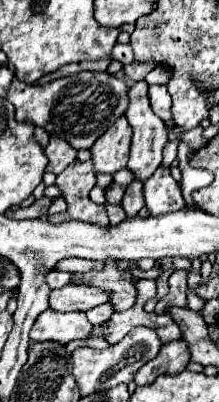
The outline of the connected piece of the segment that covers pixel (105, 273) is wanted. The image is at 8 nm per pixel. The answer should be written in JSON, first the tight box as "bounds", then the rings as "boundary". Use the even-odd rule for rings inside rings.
{"bounds":[70,259,138,313],"boundary":[[[114,259],[102,261],[100,271],[92,269],[86,273],[72,273],[70,283],[100,287],[106,293],[110,293],[110,305],[114,307],[114,313],[122,313],[122,311],[134,307],[136,297],[138,297],[138,291],[136,291],[130,271],[118,269]]]}

